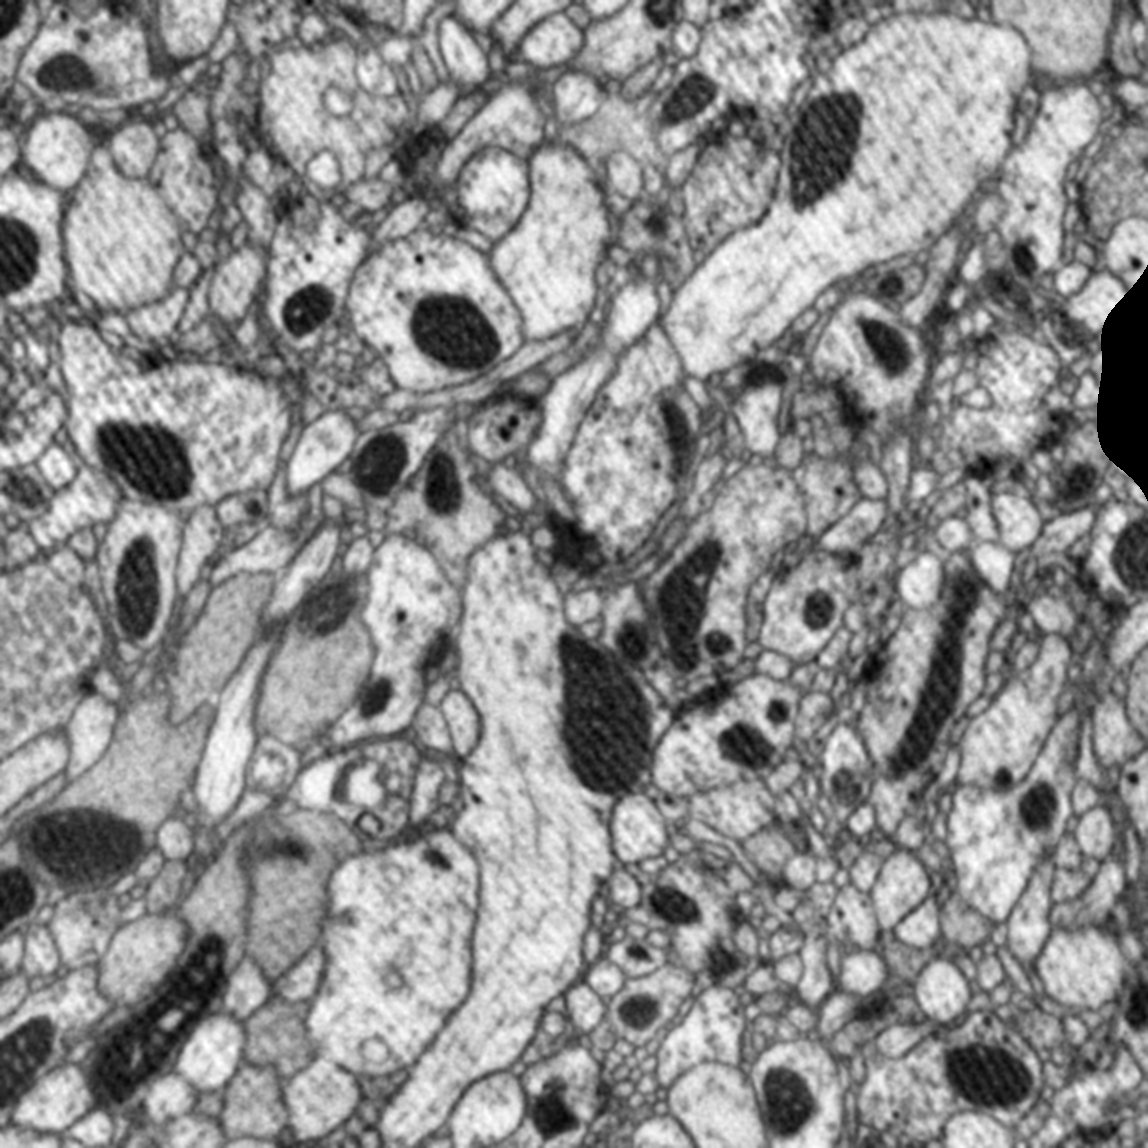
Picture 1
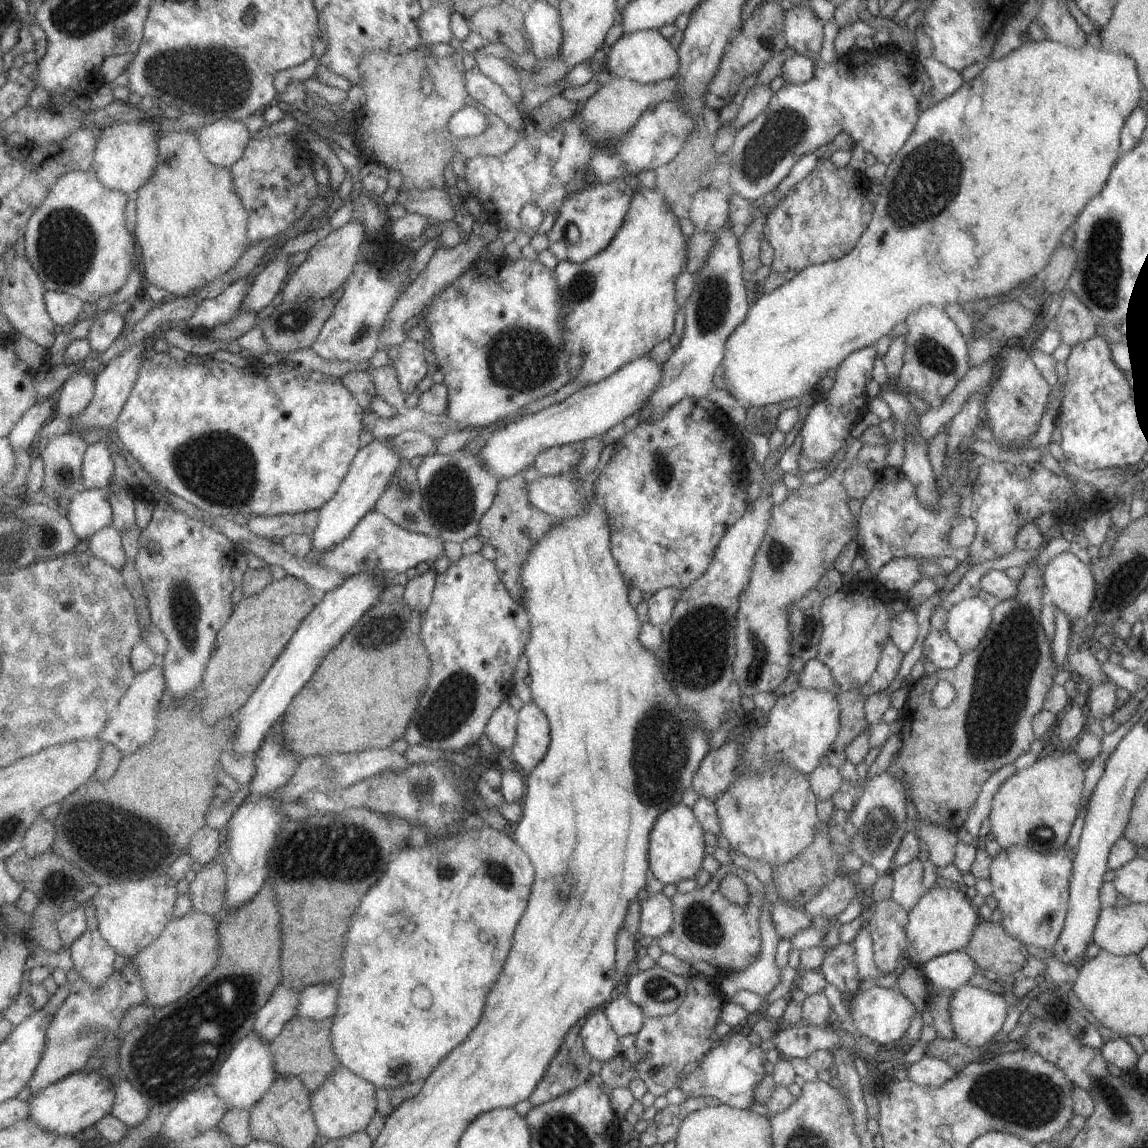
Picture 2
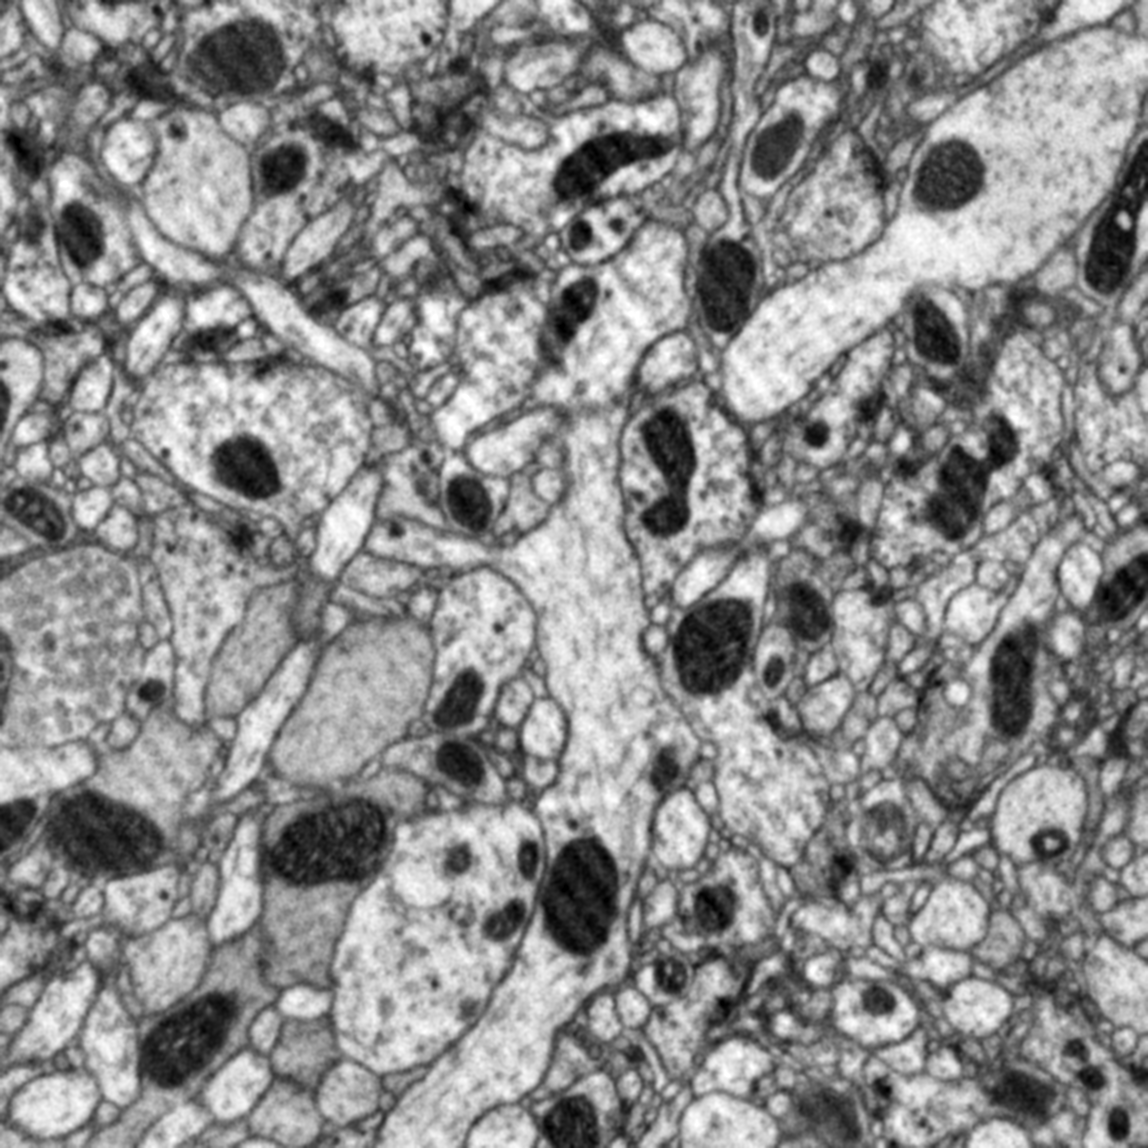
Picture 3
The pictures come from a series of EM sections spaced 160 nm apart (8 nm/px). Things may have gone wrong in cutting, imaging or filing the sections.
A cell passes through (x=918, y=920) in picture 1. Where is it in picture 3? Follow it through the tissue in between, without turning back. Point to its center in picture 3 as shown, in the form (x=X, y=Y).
(x=942, y=967)

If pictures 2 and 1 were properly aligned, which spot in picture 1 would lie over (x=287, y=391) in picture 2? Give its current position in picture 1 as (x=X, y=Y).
(x=223, y=384)

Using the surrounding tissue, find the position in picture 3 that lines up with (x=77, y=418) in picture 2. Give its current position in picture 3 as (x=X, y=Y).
(x=96, y=406)

